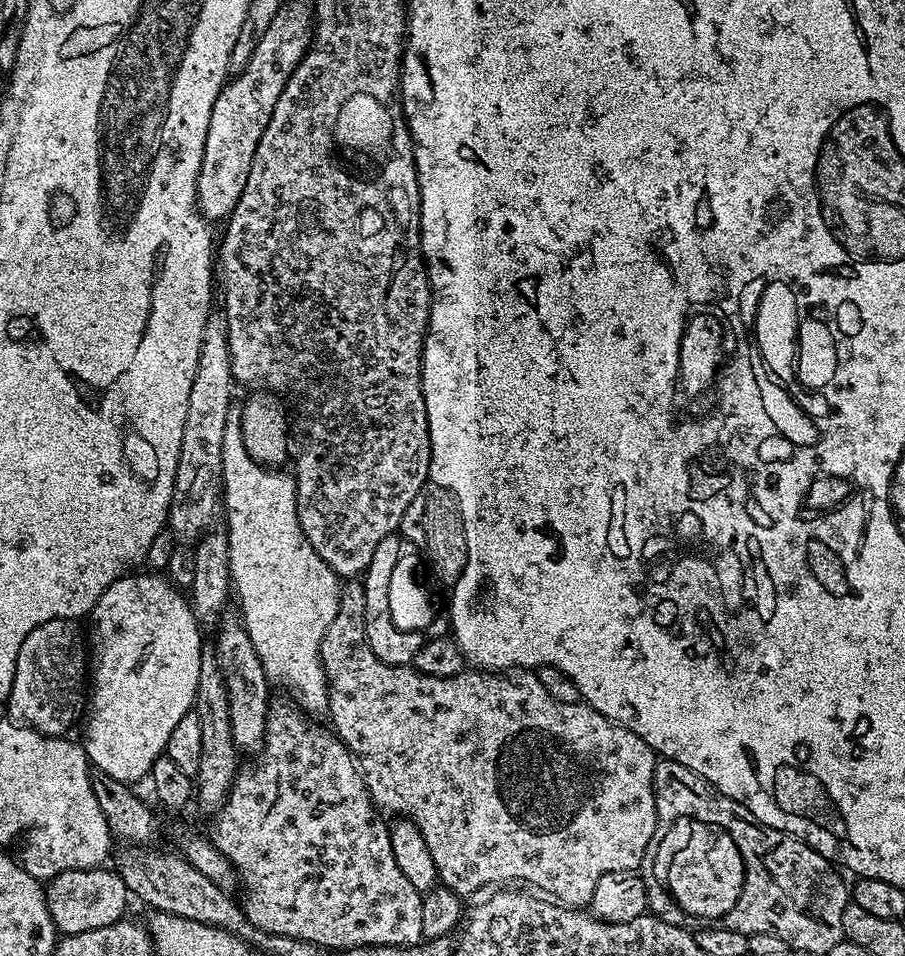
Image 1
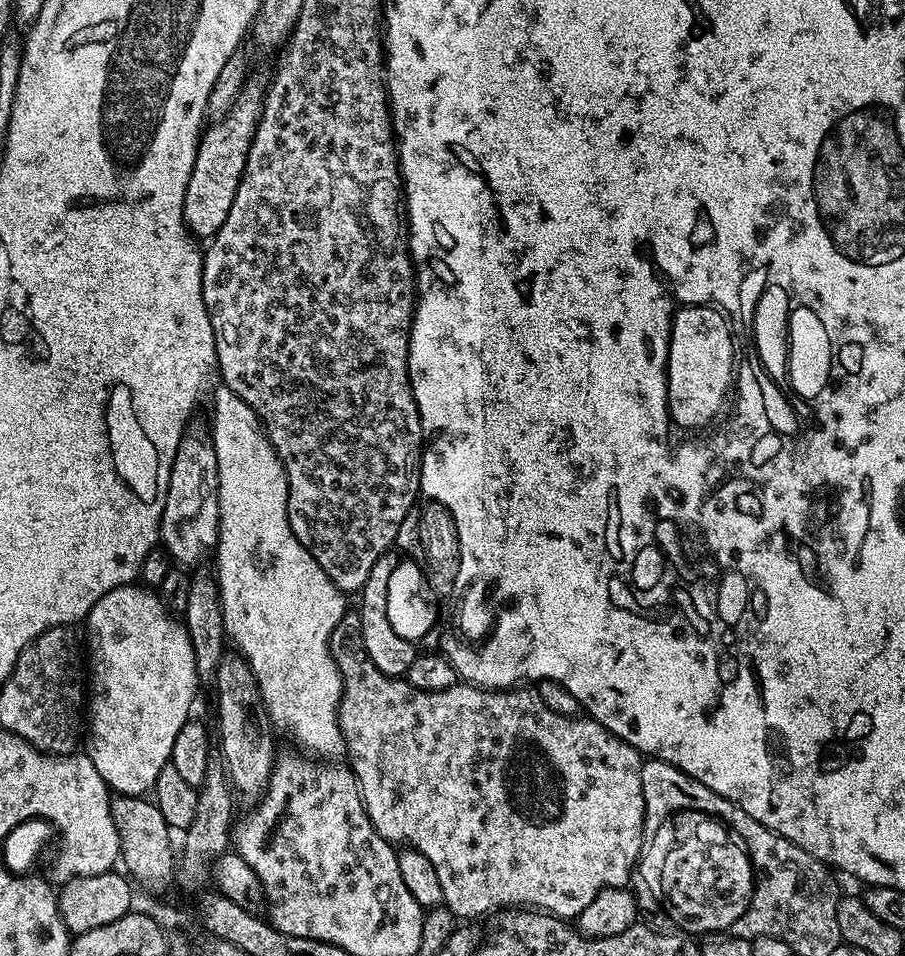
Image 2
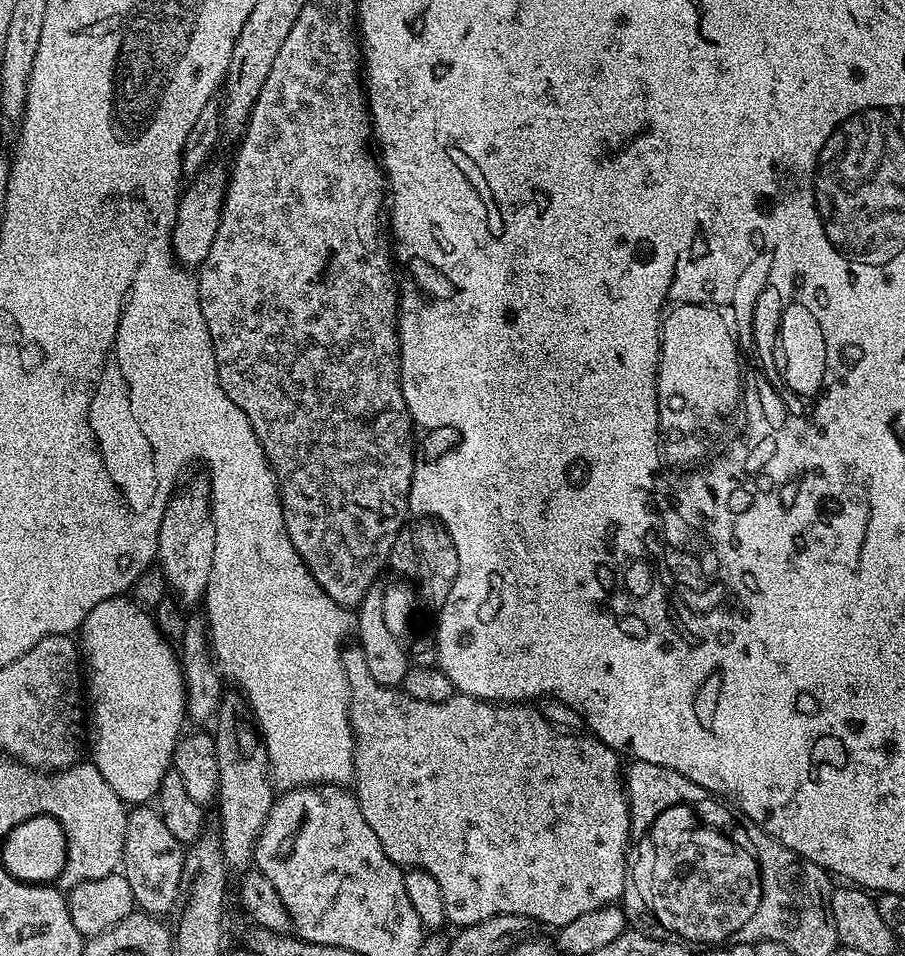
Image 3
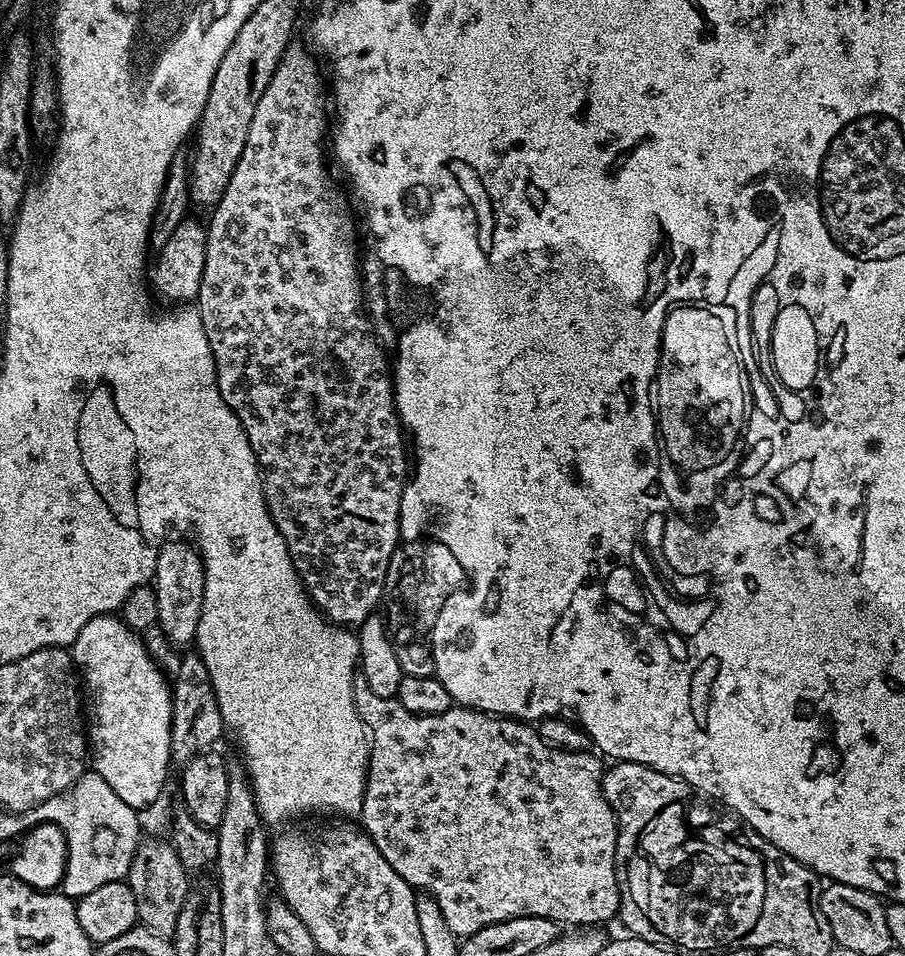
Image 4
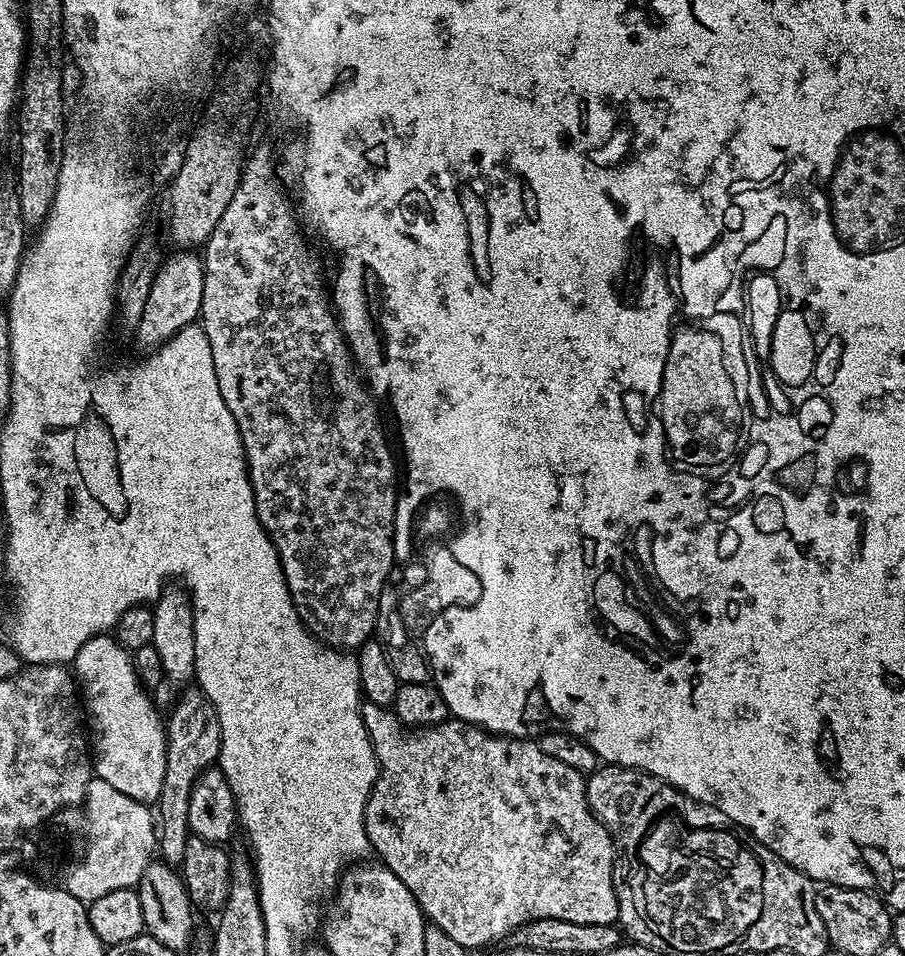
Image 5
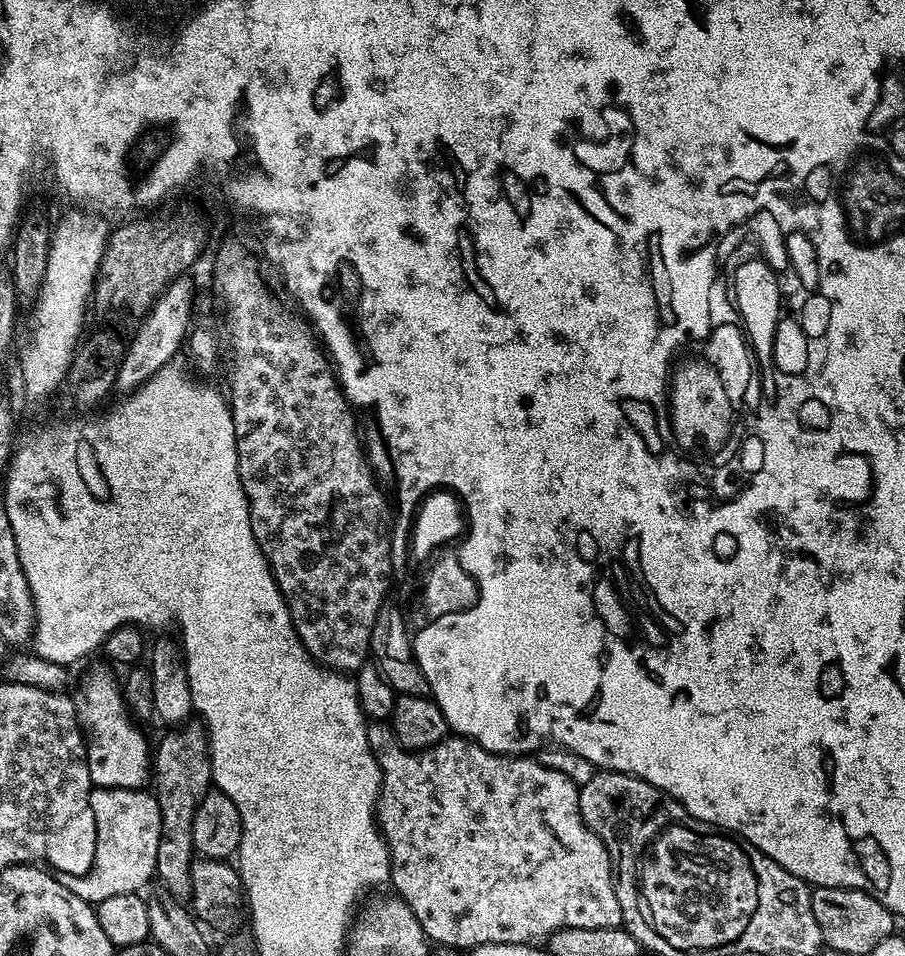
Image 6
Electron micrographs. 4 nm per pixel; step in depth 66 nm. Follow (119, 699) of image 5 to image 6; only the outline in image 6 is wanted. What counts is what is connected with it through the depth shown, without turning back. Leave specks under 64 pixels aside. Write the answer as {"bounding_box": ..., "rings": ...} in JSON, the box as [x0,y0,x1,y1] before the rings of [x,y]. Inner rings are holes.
{"bounding_box":[75,668,150,789],"rings":[[[92,668],[84,676],[80,684],[80,693],[75,693],[76,717],[80,723],[80,731],[88,746],[88,765],[90,766],[90,778],[97,788],[138,788],[143,789],[144,784],[150,780],[150,744],[148,740],[135,728],[133,717],[129,707],[125,704],[121,681],[116,681],[113,669]]]}

